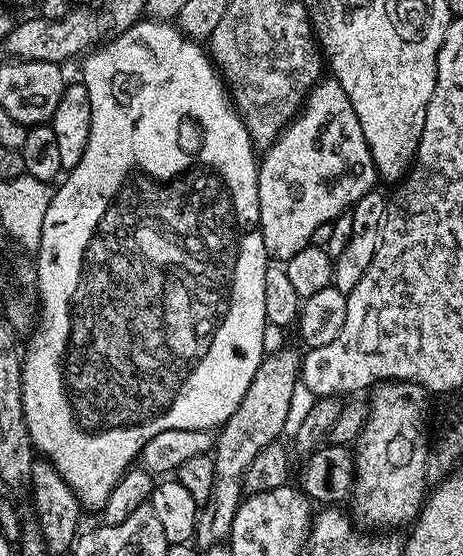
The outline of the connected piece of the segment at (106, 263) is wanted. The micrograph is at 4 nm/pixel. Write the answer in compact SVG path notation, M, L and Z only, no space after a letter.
M150 17L134 23L132 27L128 27L126 31L118 32L114 37L116 39L109 40L104 47L101 47L102 45L96 46L82 60L84 63L81 81L89 89L89 105L91 106L89 145L85 145L85 153L81 153L81 161L77 161L75 168L66 172L65 178L54 188L49 201L49 209L45 209L45 225L41 229L41 241L37 248L39 259L34 260L35 281L39 284L39 298L37 300L39 318L37 326L29 335L31 344L25 347L22 352L23 372L21 373L21 405L25 409L25 425L32 445L42 458L50 461L57 469L57 473L61 473L61 477L65 477L69 489L73 489L73 493L79 498L80 508L87 510L88 507L89 510L95 511L95 513L102 512L103 506L109 501L109 493L113 493L117 481L121 481L121 477L126 471L132 470L133 464L138 460L139 452L143 450L143 447L149 441L153 441L153 437L157 437L157 433L165 433L165 429L211 431L222 427L226 419L233 417L237 405L241 405L241 397L245 397L245 389L249 389L249 381L253 381L253 373L257 373L261 361L265 358L263 338L266 337L267 331L269 332L269 324L265 317L265 269L269 260L265 249L265 241L261 237L261 229L259 228L259 169L257 155L252 150L251 138L242 121L239 120L239 114L235 112L235 107L231 104L231 96L210 54L204 48L202 51L199 48L202 46L196 40L188 39L174 22L159 22L158 19Z

